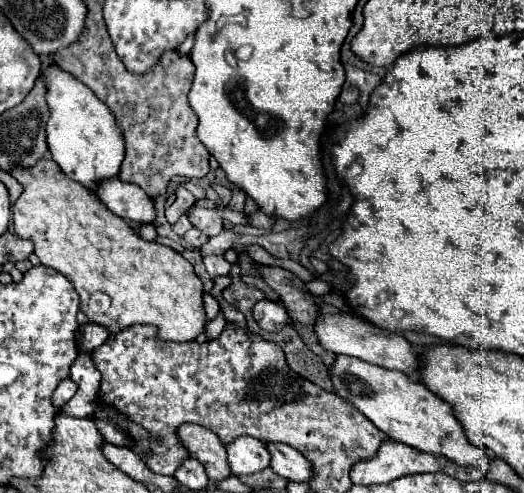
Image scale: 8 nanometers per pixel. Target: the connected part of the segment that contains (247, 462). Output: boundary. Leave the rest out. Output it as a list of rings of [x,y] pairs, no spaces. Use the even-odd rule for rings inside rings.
[[[238,437],[228,449],[228,463],[236,477],[250,475],[256,471],[262,471],[270,465],[270,451],[266,449],[266,443],[254,437]]]

